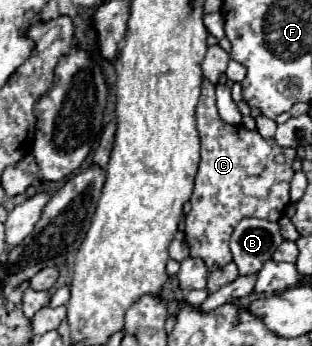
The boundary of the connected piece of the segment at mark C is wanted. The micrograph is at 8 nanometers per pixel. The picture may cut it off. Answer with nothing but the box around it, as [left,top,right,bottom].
[186,80,296,272]

